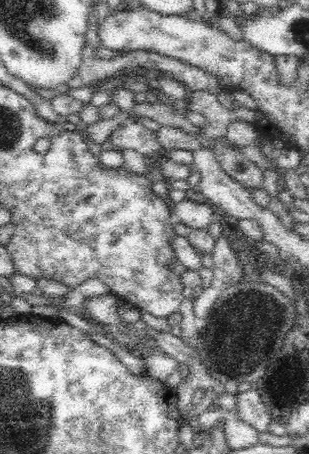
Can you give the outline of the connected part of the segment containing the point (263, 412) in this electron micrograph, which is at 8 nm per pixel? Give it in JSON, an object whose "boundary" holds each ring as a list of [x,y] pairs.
{"boundary":[[[250,388],[236,394],[235,416],[244,423],[252,426],[258,434],[265,433],[272,421],[268,408],[262,401],[262,396]]]}

